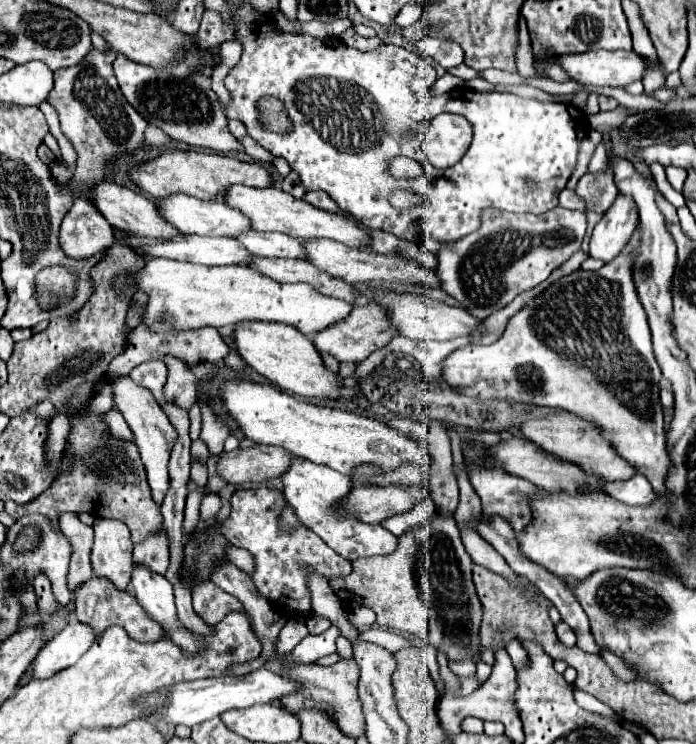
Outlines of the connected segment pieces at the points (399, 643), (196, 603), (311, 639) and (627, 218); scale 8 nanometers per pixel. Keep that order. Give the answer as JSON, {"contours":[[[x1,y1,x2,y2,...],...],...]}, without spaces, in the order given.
{"contours":[[[366,628,366,630,360,630,358,638,362,638,362,642,374,642,374,644,380,644,382,648,390,650,390,652,398,652,402,648,408,648,410,642,404,638,404,636,398,636,390,630,380,630,380,628]],[[198,582,192,590,192,606,194,612,206,624,218,624,230,612,246,614,244,606,224,590,220,590,214,582]],[[330,626,324,634,320,636,306,636,290,654,284,658,284,666,294,666,294,664,312,664,314,660,334,654,336,652,336,638,340,636,338,626]],[[618,194,612,208,594,228,590,240,590,256,602,262,614,260,614,256,618,256,622,246,626,246,628,238,632,236,636,222,638,222,638,208,634,200,630,196]]]}

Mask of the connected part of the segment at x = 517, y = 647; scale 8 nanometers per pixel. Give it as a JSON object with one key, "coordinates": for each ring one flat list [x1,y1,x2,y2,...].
{"coordinates":[[512,640,512,642,508,642,508,654,510,654,510,658,512,658,512,662,514,662,514,666,518,668,518,670,522,670,522,668,526,668,528,666,528,652,524,650,524,646,518,642,518,640]]}

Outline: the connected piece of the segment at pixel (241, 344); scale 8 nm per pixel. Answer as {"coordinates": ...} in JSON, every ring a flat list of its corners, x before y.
{"coordinates":[[240,322,234,326,234,344,240,356,264,378,302,398,342,400,340,376,324,366,314,344,294,326,276,322]]}

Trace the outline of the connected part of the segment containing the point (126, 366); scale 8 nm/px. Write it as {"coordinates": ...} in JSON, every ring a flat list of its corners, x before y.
{"coordinates":[[140,322,134,328,134,332,130,334,130,344,128,344,126,352,114,358,109,364,108,377,113,378,129,374,140,362,154,360,162,354,172,354,172,356,184,360,188,366,194,368,200,362,212,362,214,364,214,362,224,360,224,356,228,356,228,346,222,340,222,336,218,334,218,330,208,328,208,326,206,326,206,330,184,330,184,332,174,330,174,334,154,334,152,330,146,330,146,326,142,326,142,322]]}

